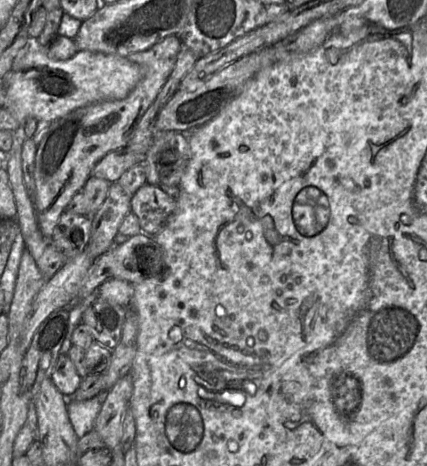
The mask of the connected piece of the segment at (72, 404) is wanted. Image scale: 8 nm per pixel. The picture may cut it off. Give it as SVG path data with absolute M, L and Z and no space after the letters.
M99 394L89 400L82 401L67 398L69 420L78 438L82 438L94 429L95 421L103 402L104 394Z

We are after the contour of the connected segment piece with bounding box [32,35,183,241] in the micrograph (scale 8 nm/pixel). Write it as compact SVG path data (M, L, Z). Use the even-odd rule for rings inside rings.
M170 35L148 50L129 54L126 58L140 67L141 78L135 88L125 98L100 101L78 108L51 123L37 145L33 169L34 192L32 193L32 201L39 229L46 239L51 241L53 230L58 223L60 215L66 210L73 195L78 191L83 191L84 184L91 175L91 171L96 163L106 154L127 146L142 116L153 104L173 71L177 55L182 46L183 43L179 35Z

